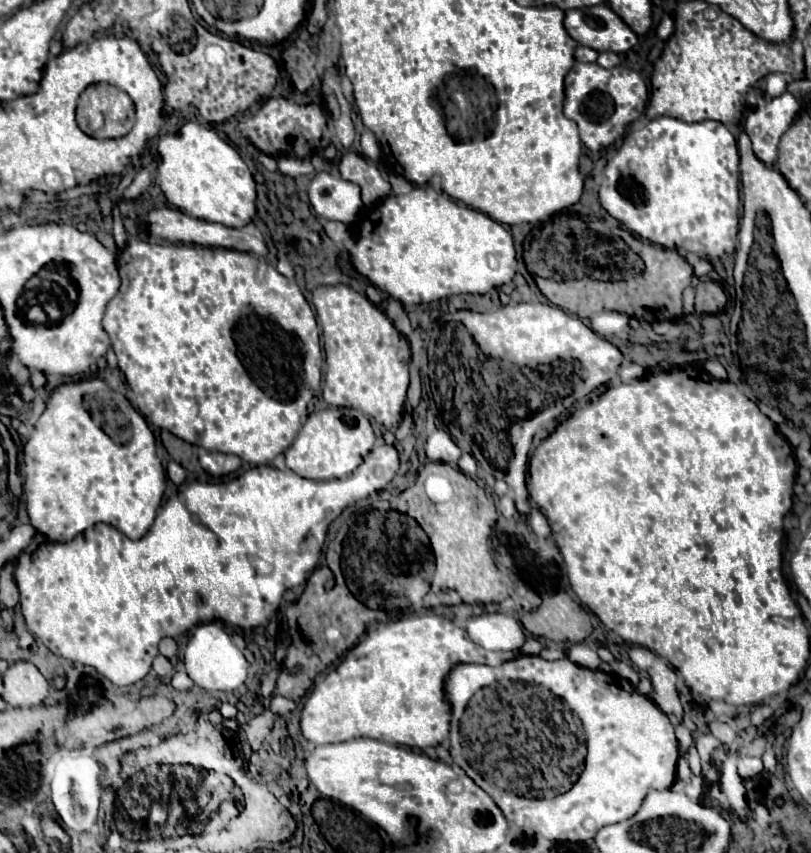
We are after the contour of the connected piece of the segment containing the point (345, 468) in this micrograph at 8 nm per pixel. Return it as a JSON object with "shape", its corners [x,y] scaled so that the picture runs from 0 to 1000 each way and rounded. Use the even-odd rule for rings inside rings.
{"shape":[[[407,477],[385,484],[353,526],[353,545],[377,562],[419,562],[432,557],[461,524],[461,505],[456,494],[439,479]]]}

